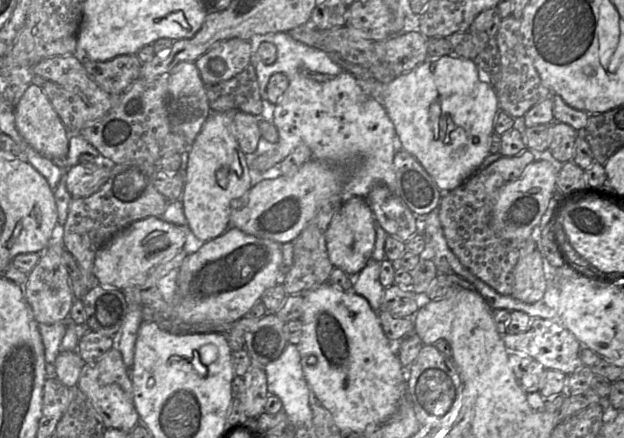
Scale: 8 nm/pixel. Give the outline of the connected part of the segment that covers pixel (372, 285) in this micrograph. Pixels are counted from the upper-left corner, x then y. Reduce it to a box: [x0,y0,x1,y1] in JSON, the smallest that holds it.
[353,259,385,310]

